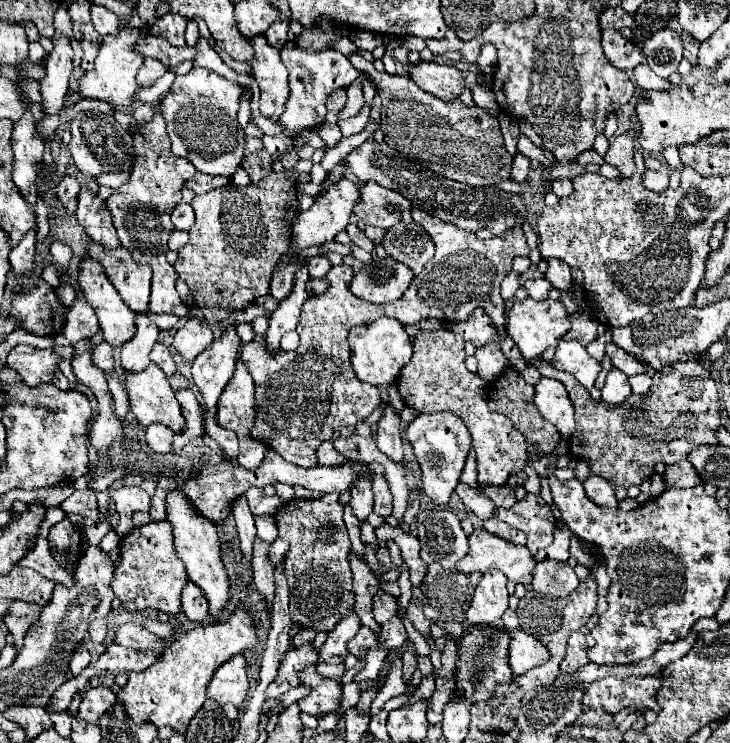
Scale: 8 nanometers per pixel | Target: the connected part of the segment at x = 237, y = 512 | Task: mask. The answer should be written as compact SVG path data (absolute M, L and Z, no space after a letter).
M241 496L233 502L233 518L237 522L237 530L239 530L239 538L241 538L241 552L245 562L251 562L251 554L253 554L253 542L255 542L255 520L253 514L247 506L247 498Z

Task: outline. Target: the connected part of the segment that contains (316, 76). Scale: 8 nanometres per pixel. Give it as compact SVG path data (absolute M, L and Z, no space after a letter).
M283 48L281 60L289 70L289 100L285 106L283 116L279 118L279 124L283 124L287 130L283 134L297 136L303 130L315 130L325 120L325 102L329 94L337 88L347 88L359 76L359 72L351 66L348 58L335 50L323 50L323 52L307 52L301 48Z

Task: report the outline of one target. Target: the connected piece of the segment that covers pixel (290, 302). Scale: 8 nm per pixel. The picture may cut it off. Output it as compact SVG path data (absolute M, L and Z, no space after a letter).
M307 266L301 268L297 272L295 278L295 286L293 292L289 294L287 300L283 300L279 304L279 308L273 312L273 316L269 318L269 330L267 330L267 350L271 354L275 354L279 350L279 340L285 332L295 330L297 322L299 322L299 314L301 314L301 306L303 302L309 298L307 292L307 282L309 282L309 274L307 274Z

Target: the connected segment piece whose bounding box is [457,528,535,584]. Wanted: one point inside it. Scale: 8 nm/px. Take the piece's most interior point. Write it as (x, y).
(486, 552)

